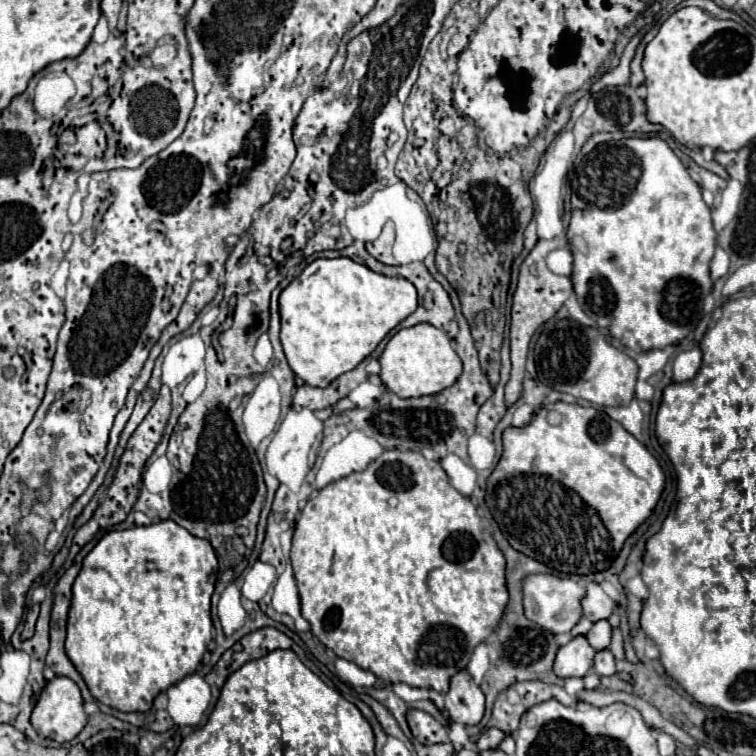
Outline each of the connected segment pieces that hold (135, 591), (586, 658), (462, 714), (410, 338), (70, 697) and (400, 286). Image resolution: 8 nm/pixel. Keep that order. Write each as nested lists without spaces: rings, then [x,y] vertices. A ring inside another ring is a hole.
[[[161,521],[161,523],[153,523],[149,527],[131,527],[125,531],[109,531],[99,539],[95,549],[85,557],[81,573],[77,575],[77,579],[73,583],[73,601],[71,601],[71,609],[69,609],[67,639],[65,639],[67,657],[77,667],[77,671],[83,675],[91,695],[99,703],[109,705],[109,707],[119,709],[119,711],[127,711],[127,713],[147,711],[147,709],[151,709],[155,697],[161,691],[167,691],[171,685],[179,683],[183,677],[191,675],[199,667],[199,663],[201,663],[203,655],[207,653],[207,647],[213,639],[211,595],[213,595],[215,581],[217,581],[217,569],[219,569],[219,565],[217,565],[217,557],[215,557],[211,543],[207,539],[193,537],[191,533],[187,533],[187,529],[183,529],[175,521]]]
[[[575,637],[563,645],[555,657],[555,675],[561,679],[567,677],[585,677],[593,667],[595,651],[585,637]]]
[[[463,669],[451,679],[451,689],[445,695],[445,707],[449,717],[461,725],[477,725],[483,719],[485,695],[471,681],[471,675]]]
[[[415,325],[395,333],[379,357],[379,363],[385,387],[399,397],[435,395],[451,387],[463,371],[461,359],[453,349],[453,339],[443,329],[435,329],[433,325]]]
[[[55,677],[43,689],[43,693],[41,693],[41,697],[33,709],[31,725],[43,737],[53,739],[57,743],[65,743],[65,741],[75,739],[83,731],[83,727],[87,725],[87,719],[89,717],[83,711],[83,697],[81,697],[81,691],[75,685],[75,681],[71,681],[69,677]]]
[[[347,257],[317,259],[295,277],[279,297],[281,313],[281,345],[289,367],[311,387],[327,387],[331,381],[347,371],[353,371],[365,357],[369,357],[377,345],[417,309],[417,291],[413,283],[403,277],[387,277],[355,263]]]

